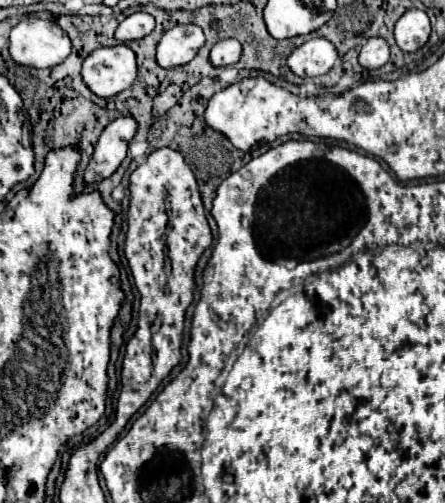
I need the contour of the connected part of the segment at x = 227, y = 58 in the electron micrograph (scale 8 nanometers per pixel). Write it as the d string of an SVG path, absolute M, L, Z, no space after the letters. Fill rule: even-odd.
M222 39L218 41L210 51L210 63L214 67L224 67L230 63L236 63L240 59L242 45L236 39Z

